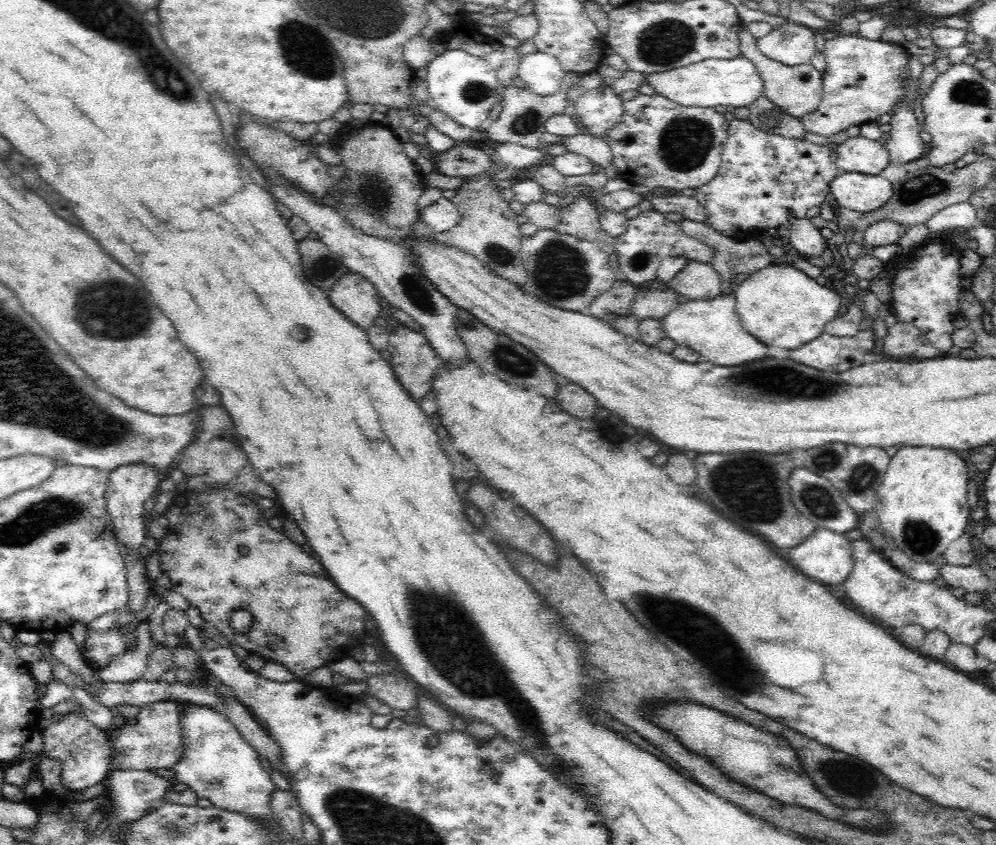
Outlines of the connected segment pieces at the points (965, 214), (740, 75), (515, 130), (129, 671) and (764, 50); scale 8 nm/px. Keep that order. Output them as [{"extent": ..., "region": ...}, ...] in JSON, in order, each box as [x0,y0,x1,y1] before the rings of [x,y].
[{"extent":[925,201,977,234],"region":[[[970,201],[952,204],[952,206],[936,212],[925,224],[928,226],[929,232],[936,232],[936,234],[970,228],[977,224],[976,209],[970,204]]]},{"extent":[644,57,764,108],"region":[[[736,57],[731,59],[710,58],[695,62],[688,66],[646,74],[644,80],[671,102],[681,106],[700,106],[713,108],[716,106],[749,107],[764,92],[764,79],[760,77],[752,59]]]},{"extent":[486,87,569,148],"region":[[[508,87],[503,94],[503,110],[498,119],[486,125],[488,137],[494,142],[522,144],[528,148],[546,145],[538,138],[545,132],[545,123],[554,116],[563,114],[569,106],[568,95],[565,90],[556,91],[551,95],[539,95],[526,88]]]},{"extent":[96,621,150,683],"region":[[[140,621],[135,645],[126,652],[113,656],[109,665],[96,671],[103,681],[132,683],[143,678],[150,651],[150,621]]]},{"extent":[756,22,816,66],"region":[[[787,22],[773,29],[767,36],[756,39],[756,45],[760,49],[760,53],[768,58],[773,58],[778,62],[794,66],[798,64],[810,63],[812,56],[816,54],[815,30],[807,26],[796,24],[795,22]]]}]

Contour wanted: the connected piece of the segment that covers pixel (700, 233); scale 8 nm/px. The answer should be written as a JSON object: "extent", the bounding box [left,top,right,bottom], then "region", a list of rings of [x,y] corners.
{"extent":[677,219,773,294],"region":[[[684,219],[677,224],[688,236],[692,238],[700,239],[704,244],[711,246],[715,251],[714,259],[711,260],[711,265],[714,270],[721,276],[721,294],[730,294],[734,288],[734,278],[736,274],[742,274],[747,276],[749,273],[756,272],[756,270],[762,270],[766,266],[770,266],[773,256],[766,249],[766,246],[762,241],[756,238],[748,238],[748,240],[742,240],[742,242],[734,241],[722,234],[717,230],[710,228],[708,225],[702,222],[696,222],[690,219]]]}

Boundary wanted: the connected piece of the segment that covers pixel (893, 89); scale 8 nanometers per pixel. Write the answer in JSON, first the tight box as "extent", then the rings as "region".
{"extent":[801,33,910,137],"region":[[[844,33],[827,40],[825,46],[822,103],[815,112],[801,120],[807,132],[829,137],[854,124],[860,126],[891,113],[905,93],[903,82],[910,77],[908,50],[881,39],[868,40],[856,34]]]}

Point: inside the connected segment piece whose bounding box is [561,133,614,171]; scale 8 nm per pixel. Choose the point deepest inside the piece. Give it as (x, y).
(595, 148)

